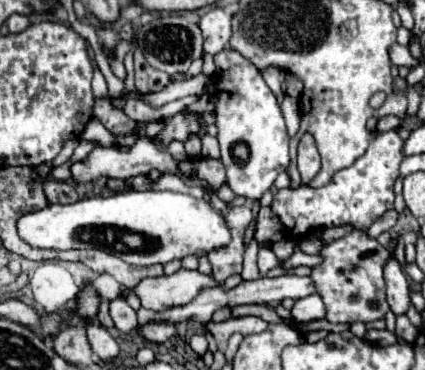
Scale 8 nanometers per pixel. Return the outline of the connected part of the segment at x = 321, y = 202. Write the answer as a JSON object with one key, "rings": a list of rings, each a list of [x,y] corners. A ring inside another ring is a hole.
{"rings":[[[396,130],[384,132],[370,142],[362,158],[358,158],[352,166],[338,170],[326,186],[308,188],[308,184],[302,184],[298,188],[278,190],[272,202],[272,210],[284,224],[288,238],[308,236],[314,230],[340,224],[352,224],[358,230],[368,230],[384,212],[394,208],[392,186],[400,176],[398,166],[404,158],[402,144],[404,142]]]}

